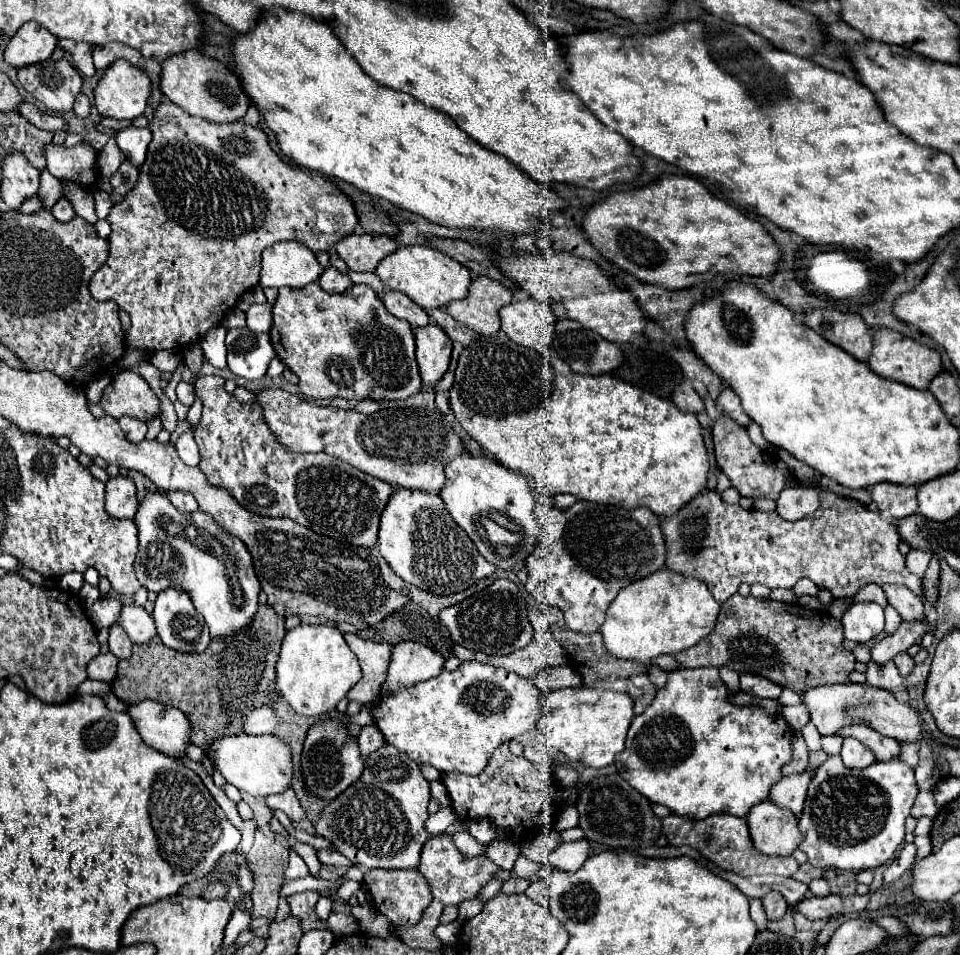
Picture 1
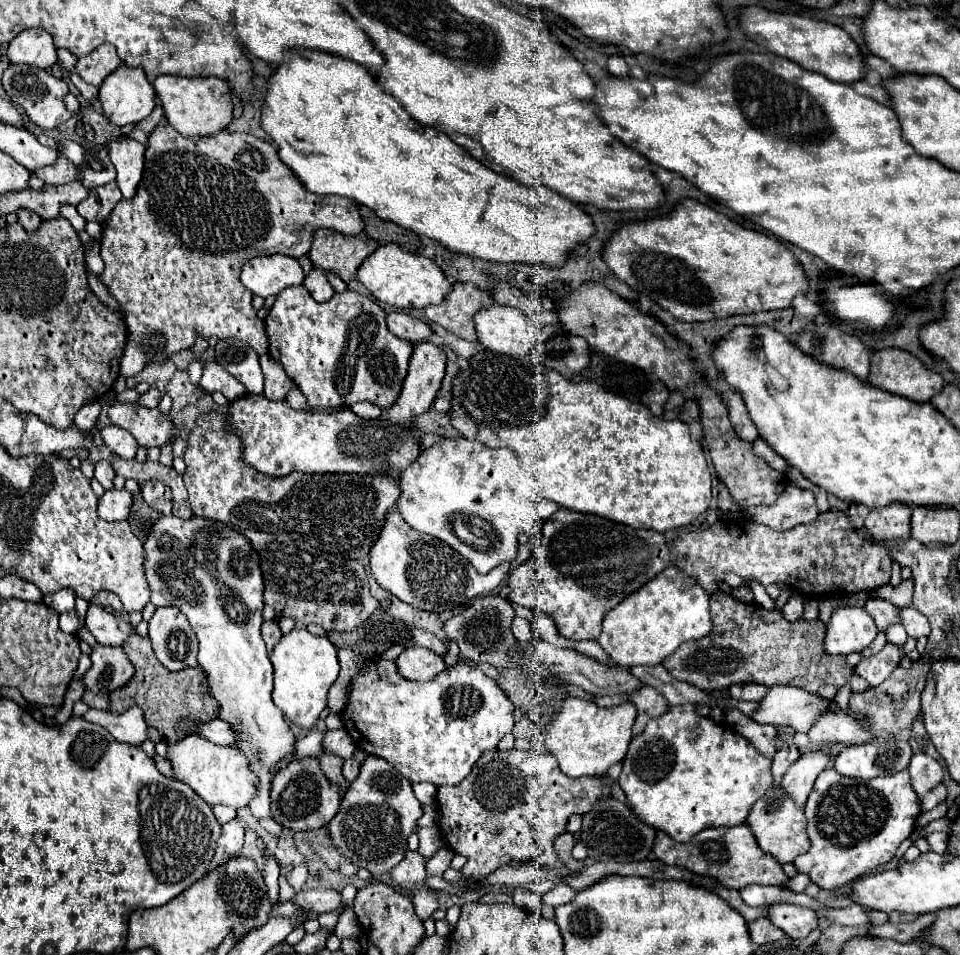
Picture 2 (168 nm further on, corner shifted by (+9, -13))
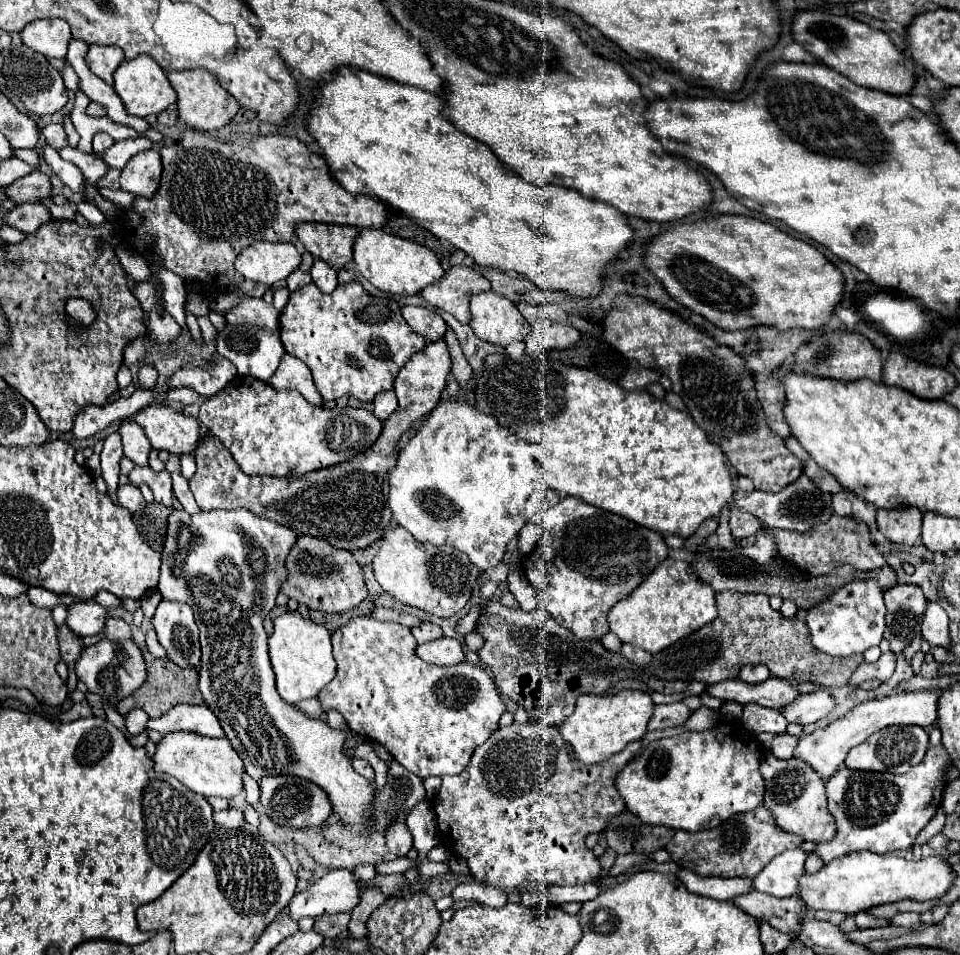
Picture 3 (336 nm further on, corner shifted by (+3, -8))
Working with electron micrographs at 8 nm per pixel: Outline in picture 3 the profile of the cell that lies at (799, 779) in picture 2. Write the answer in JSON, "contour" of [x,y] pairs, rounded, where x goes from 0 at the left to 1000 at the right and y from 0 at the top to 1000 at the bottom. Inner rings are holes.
{"contour":[[[947,724],[947,726],[932,726],[922,732],[914,734],[901,734],[893,738],[889,745],[884,745],[880,751],[868,755],[859,763],[851,763],[839,772],[832,774],[832,780],[828,782],[828,793],[847,803],[855,816],[864,816],[866,809],[874,805],[874,801],[880,797],[880,791],[886,782],[899,778],[905,770],[928,761],[928,759],[957,759],[957,761],[970,761],[976,753],[976,732],[972,724]]]}

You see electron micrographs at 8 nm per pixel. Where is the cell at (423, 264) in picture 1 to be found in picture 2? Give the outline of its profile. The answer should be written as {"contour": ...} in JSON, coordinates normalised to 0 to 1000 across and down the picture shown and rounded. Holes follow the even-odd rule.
{"contour":[[[414,255],[395,258],[386,268],[382,268],[382,272],[376,274],[372,283],[372,293],[395,316],[407,318],[416,325],[430,325],[430,323],[443,323],[447,318],[459,318],[459,314],[466,310],[470,302],[461,283],[451,272],[436,266],[428,266]]]}

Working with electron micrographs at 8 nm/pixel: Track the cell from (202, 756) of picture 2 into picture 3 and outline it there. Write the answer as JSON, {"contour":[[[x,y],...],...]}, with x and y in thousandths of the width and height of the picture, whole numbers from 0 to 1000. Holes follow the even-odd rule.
{"contour":[[[182,765],[168,774],[168,778],[164,780],[159,799],[164,807],[180,812],[191,822],[195,822],[199,828],[211,835],[243,837],[253,828],[255,803],[253,803],[249,788],[241,782],[241,778],[234,772],[222,774],[222,772],[211,772],[205,768]]]}

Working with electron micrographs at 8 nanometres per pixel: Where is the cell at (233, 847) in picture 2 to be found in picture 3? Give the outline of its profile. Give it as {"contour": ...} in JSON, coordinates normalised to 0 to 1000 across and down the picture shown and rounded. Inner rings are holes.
{"contour":[[[241,845],[236,849],[224,849],[222,853],[224,862],[230,864],[230,866],[236,866],[236,868],[249,868],[249,866],[255,866],[255,855],[253,855],[253,849]]]}

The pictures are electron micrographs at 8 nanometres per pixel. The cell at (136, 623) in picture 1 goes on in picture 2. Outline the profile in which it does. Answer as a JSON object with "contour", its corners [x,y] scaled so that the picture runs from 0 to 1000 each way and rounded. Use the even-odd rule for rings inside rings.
{"contour":[[[93,632],[89,655],[99,666],[101,674],[111,676],[126,676],[139,662],[136,653],[128,651],[126,647],[122,647],[120,643],[111,641],[107,635],[101,632]]]}

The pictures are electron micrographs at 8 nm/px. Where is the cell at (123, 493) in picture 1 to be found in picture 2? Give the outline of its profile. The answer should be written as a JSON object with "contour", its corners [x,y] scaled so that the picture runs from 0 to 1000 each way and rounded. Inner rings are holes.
{"contour":[[[111,513],[103,521],[103,540],[107,545],[130,545],[134,540],[139,528],[139,519],[132,513]]]}

